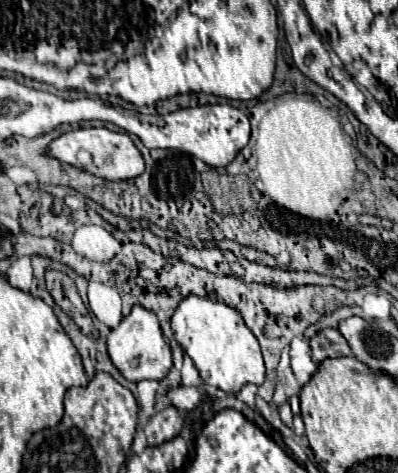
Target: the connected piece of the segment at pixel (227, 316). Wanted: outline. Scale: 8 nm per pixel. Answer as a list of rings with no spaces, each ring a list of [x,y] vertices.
[[[188,295],[186,299],[182,299],[172,317],[172,331],[184,353],[194,361],[204,383],[214,385],[232,395],[236,395],[248,383],[264,383],[266,369],[258,339],[246,327],[242,315],[226,303]]]

